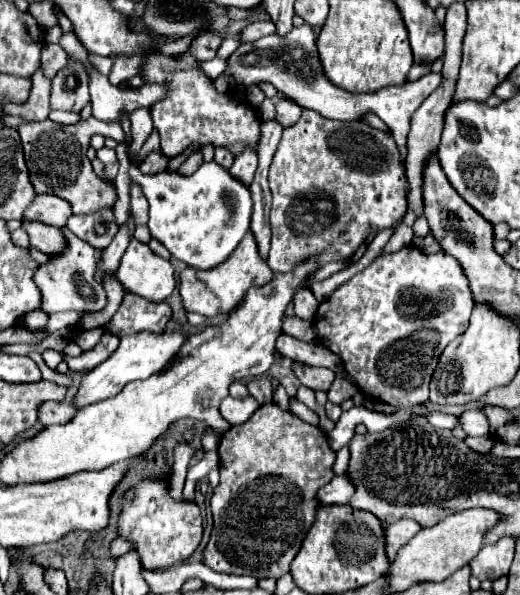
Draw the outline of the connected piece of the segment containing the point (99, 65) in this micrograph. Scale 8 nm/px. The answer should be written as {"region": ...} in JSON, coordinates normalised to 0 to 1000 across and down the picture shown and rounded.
{"region":[[[169,89],[169,99],[171,103],[196,123],[198,126],[208,128],[208,123],[212,123],[212,116],[217,109],[215,99],[210,96],[194,96],[188,92],[177,92]]]}

